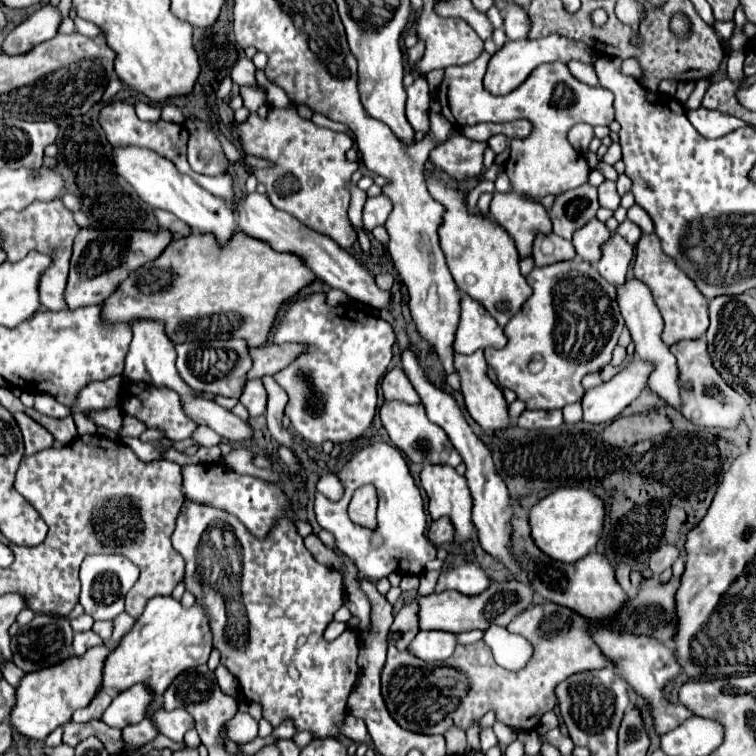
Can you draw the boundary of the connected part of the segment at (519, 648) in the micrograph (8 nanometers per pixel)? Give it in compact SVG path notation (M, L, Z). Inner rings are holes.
M494 624L484 632L484 640L494 654L496 664L500 664L510 672L522 670L534 654L532 644L524 636L512 634L506 628L500 628Z

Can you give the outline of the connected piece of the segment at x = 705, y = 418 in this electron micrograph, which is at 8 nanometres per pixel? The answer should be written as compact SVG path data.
M706 338L698 340L680 340L670 346L670 352L678 358L678 378L682 384L688 384L682 388L682 408L680 412L694 424L700 426L722 426L722 428L734 428L742 414L746 402L722 380L722 376L712 366L712 360L706 352Z

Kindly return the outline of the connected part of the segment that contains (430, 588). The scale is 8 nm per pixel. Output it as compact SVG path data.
M428 570L420 576L420 588L418 588L418 594L420 596L430 596L434 592L434 586L436 586L436 580L438 580L438 574L436 570Z

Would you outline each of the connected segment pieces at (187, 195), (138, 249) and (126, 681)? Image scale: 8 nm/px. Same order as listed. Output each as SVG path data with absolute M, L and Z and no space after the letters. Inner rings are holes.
M114 146L112 158L114 158L116 174L122 176L136 190L136 194L152 208L162 208L172 212L176 218L196 228L198 232L214 232L222 244L234 234L236 230L234 208L230 208L230 204L226 204L224 200L210 196L210 192L200 188L190 176L180 174L174 168L174 164L170 164L170 160L166 160L158 152L140 146L126 146L126 148Z
M82 228L74 238L74 252L70 260L70 276L66 288L68 308L102 304L118 290L130 272L138 270L150 260L156 260L166 246L176 238L172 230L144 230L144 228Z
M154 596L142 616L136 620L134 630L130 630L120 644L114 648L104 664L104 686L116 692L130 688L132 684L148 684L156 696L170 686L170 682L184 670L202 666L208 662L212 652L212 630L206 608L194 604L184 608L172 596Z

